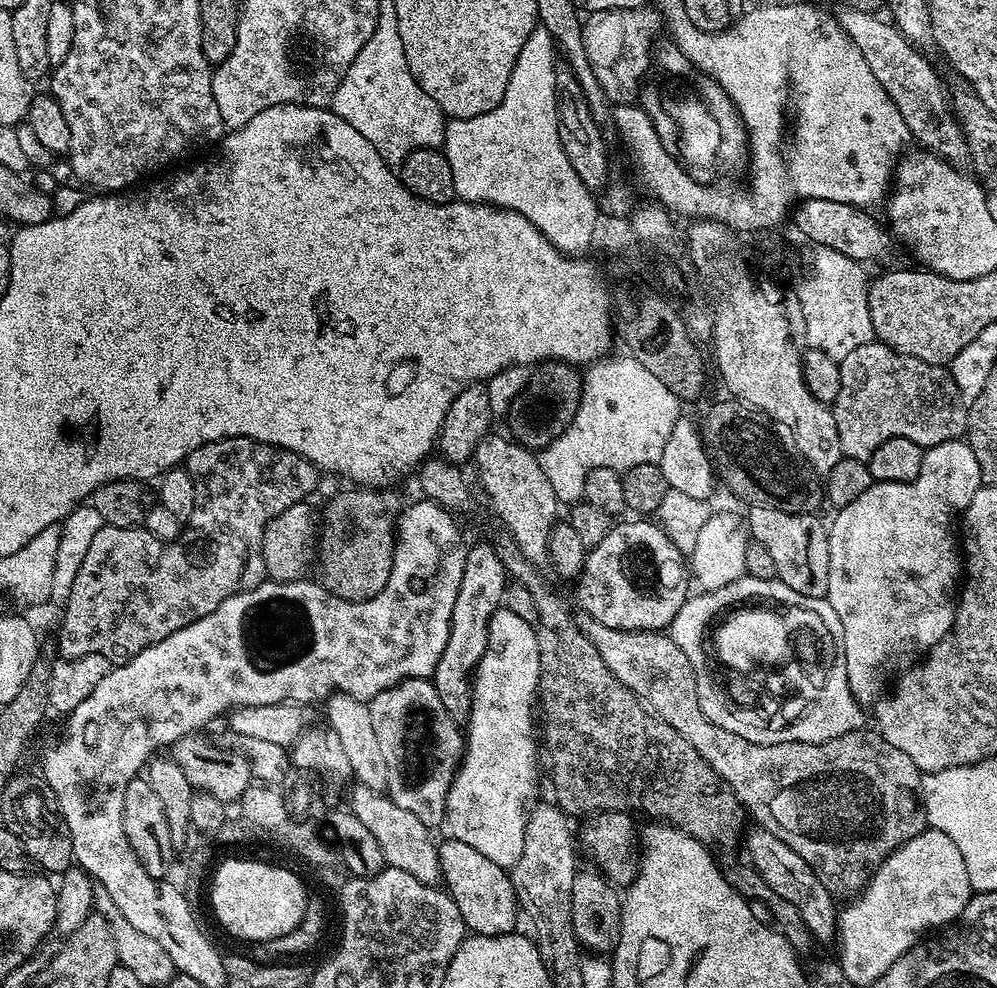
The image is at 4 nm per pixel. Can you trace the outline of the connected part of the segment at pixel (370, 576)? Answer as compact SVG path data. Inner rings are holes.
M356 486L351 489L353 492L344 492L341 496L336 496L324 508L324 525L319 525L318 528L318 542L320 538L320 545L316 548L316 575L315 579L318 581L320 587L327 590L331 596L337 596L343 600L350 602L362 602L374 598L374 594L378 594L382 590L382 586L386 584L392 569L392 549L396 543L396 522L400 519L402 511L402 503L400 504L400 496L396 490L381 490L378 488L366 488L363 486Z

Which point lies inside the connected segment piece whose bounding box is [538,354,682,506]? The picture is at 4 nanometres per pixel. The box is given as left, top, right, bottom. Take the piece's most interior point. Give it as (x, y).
(618, 417)

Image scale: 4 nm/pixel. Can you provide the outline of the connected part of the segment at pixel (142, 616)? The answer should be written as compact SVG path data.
M227 436L198 446L198 450L188 455L186 467L196 495L190 528L208 536L208 544L204 544L204 560L196 560L196 564L184 564L184 560L160 560L160 564L156 564L156 596L148 596L148 560L144 560L144 552L140 552L140 527L130 532L116 532L118 526L104 523L91 539L68 602L62 608L64 621L60 624L59 655L63 659L102 654L102 658L109 662L123 662L141 656L147 648L160 644L162 638L179 633L182 626L190 626L190 622L198 622L198 618L206 618L206 614L218 610L218 606L241 587L244 559L251 548L253 551L265 526L290 506L303 501L307 492L314 491L316 483L322 479L316 465L308 463L304 457L276 444L245 436Z

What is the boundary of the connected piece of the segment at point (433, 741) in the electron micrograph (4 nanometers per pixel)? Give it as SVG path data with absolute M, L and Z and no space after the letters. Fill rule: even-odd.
M425 678L423 680L403 680L401 684L395 684L389 688L383 688L372 700L367 701L367 707L370 718L370 726L374 732L375 754L378 757L379 769L383 773L382 788L387 797L396 803L402 810L406 810L414 814L419 822L425 824L429 830L435 830L436 827L441 827L444 824L444 811L446 810L446 802L448 801L448 785L447 779L440 780L440 772L445 772L448 778L455 776L456 769L462 760L462 732L458 729L457 721L452 720L446 714L446 710L442 706L442 702L436 693L436 687L433 686L431 679Z

